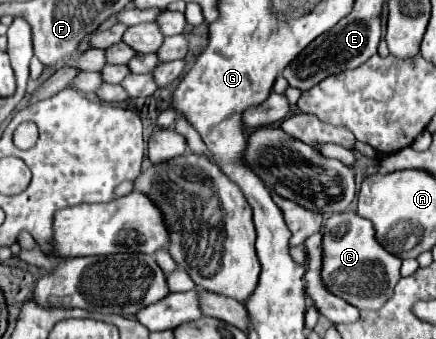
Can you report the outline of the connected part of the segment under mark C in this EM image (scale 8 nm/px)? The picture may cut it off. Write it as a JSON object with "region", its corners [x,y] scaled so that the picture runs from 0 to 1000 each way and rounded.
{"region":[[[768,628],[745,652],[741,699],[741,829],[759,864],[800,888],[819,912],[874,912],[901,870],[901,847],[915,829],[920,764],[888,746],[860,699],[856,658],[828,646],[819,628]]]}

